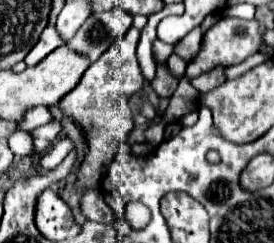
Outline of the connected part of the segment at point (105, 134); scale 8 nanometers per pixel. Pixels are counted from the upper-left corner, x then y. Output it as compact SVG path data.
M130 28L124 38L116 40L110 50L106 50L90 68L88 74L84 74L84 78L80 80L80 84L76 86L76 90L72 90L72 94L66 94L64 100L60 102L60 108L72 116L82 130L86 132L88 138L88 146L90 152L80 168L80 176L76 186L86 186L86 188L98 188L100 180L106 174L108 164L112 162L112 152L114 146L120 140L126 140L126 136L132 132L134 128L134 120L132 120L132 110L126 102L126 98L120 96L132 96L136 92L142 90L142 70L138 66L136 60L136 44L138 44L138 36L140 30L138 28Z

